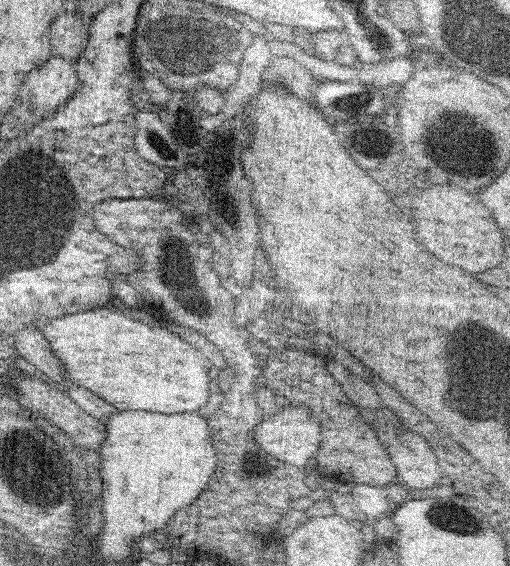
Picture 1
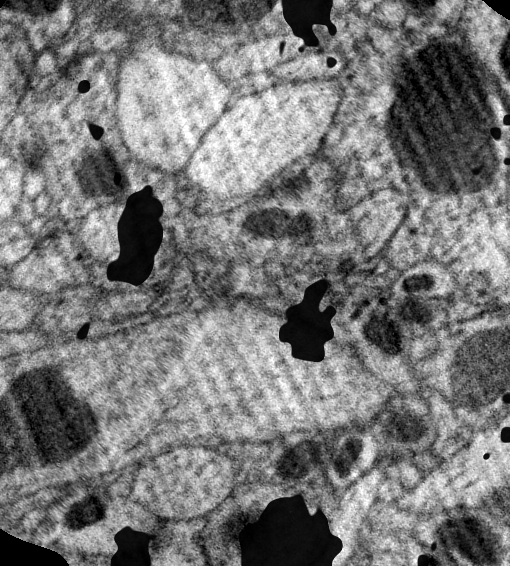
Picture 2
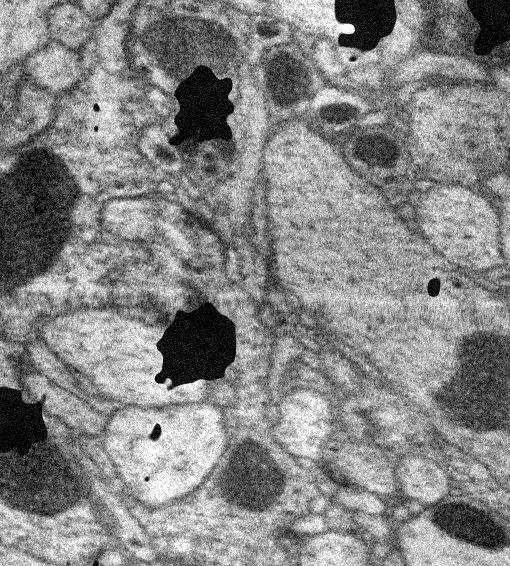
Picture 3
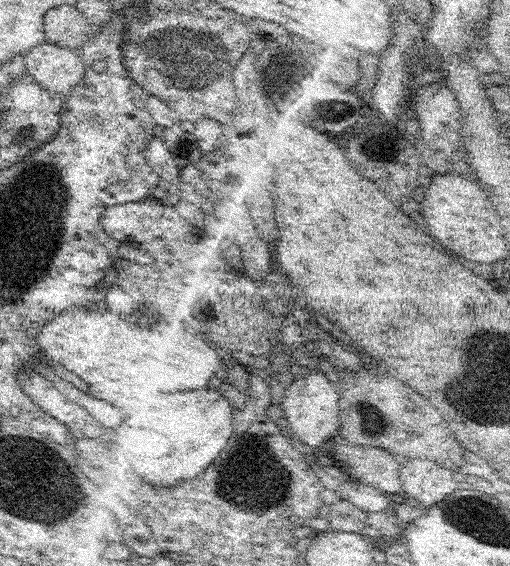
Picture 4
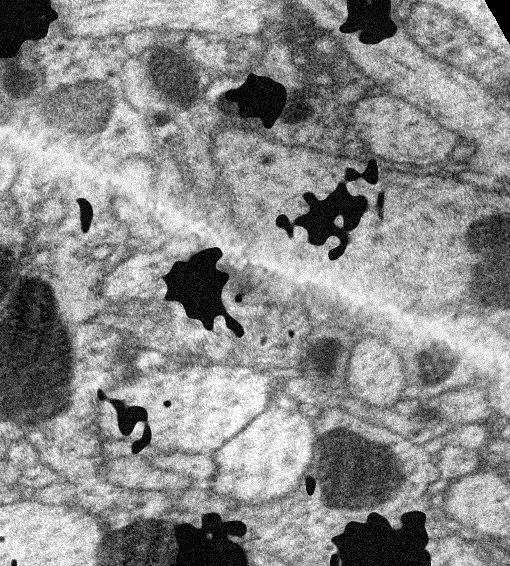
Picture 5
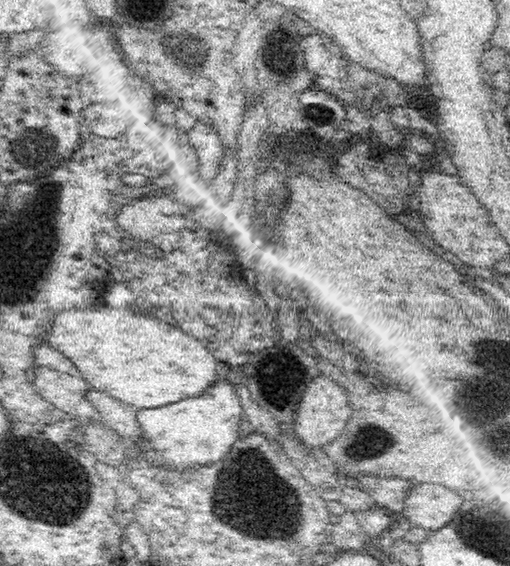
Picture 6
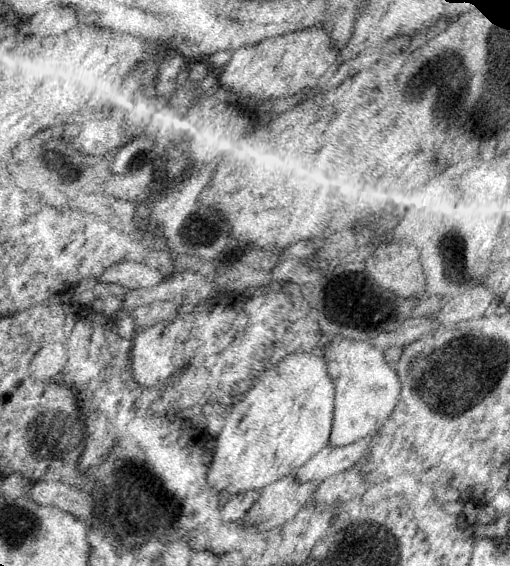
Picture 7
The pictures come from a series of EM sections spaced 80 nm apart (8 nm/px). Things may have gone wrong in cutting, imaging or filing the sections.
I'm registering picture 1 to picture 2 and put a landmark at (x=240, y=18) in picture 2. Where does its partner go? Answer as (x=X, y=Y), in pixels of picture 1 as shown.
(x=46, y=447)

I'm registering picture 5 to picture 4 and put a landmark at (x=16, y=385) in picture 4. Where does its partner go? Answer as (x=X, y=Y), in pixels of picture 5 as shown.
(x=101, y=482)

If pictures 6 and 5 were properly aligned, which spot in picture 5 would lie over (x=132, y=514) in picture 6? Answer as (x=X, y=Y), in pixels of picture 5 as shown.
(x=257, y=547)

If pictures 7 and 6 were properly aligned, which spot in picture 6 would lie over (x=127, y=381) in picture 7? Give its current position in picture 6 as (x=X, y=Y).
(x=118, y=202)

